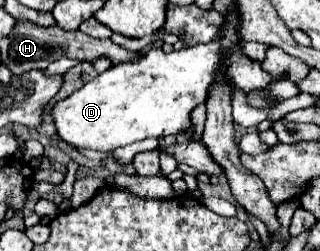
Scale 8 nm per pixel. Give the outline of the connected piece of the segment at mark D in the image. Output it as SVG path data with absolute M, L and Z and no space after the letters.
M214 40L170 52L162 46L152 46L146 56L108 68L78 92L60 100L52 110L58 136L72 146L112 152L144 138L180 134L192 126L190 114L198 104L206 102L218 74L224 74L232 90L240 90L246 96L254 90L266 90L276 80L262 70L262 62L248 58L240 44L222 50L222 44Z

